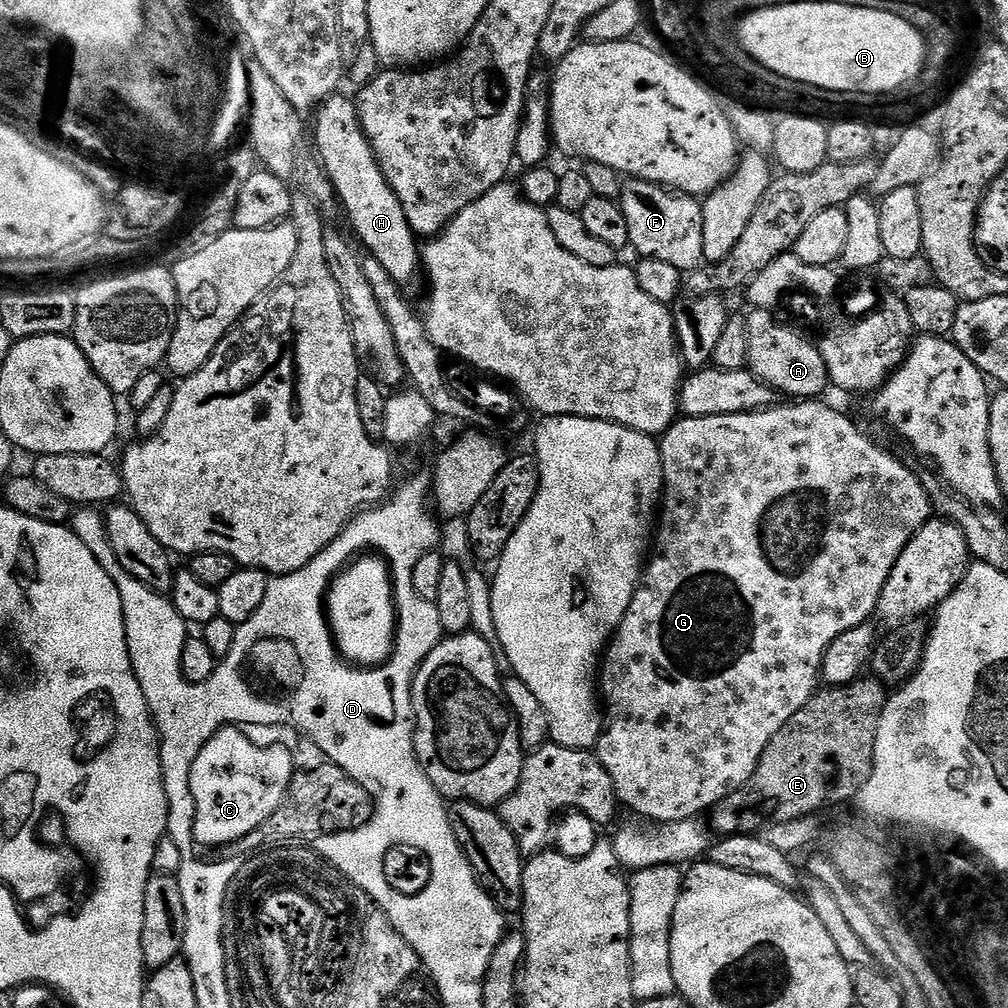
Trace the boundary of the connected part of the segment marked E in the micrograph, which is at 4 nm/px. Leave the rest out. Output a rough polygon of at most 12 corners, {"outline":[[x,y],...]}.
{"outline":[[885,685],[821,687],[711,809],[720,838],[855,801]]}

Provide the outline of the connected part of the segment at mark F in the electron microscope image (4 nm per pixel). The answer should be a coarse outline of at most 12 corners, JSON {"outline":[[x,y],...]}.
{"outline":[[628,178],[618,203],[641,257],[701,267],[704,206]]}

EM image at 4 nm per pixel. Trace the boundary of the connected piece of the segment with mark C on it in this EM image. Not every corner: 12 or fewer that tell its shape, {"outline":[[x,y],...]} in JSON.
{"outline":[[236,726],[190,770],[197,845],[236,844],[282,806],[298,765]]}

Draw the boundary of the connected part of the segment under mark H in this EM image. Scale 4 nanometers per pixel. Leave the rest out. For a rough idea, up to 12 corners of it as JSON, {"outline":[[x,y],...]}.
{"outline":[[355,99],[315,109],[320,164],[363,251],[408,290],[422,248]]}

